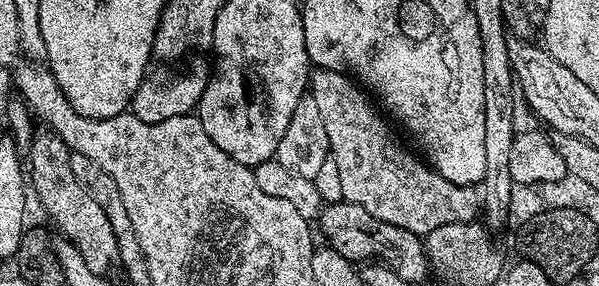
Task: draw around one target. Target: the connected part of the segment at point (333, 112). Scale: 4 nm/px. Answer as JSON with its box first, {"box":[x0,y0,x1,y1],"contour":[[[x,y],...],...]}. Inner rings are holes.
{"box":[307,67,478,238],"contour":[[[314,67],[309,73],[307,92],[312,96],[315,107],[319,110],[323,130],[327,130],[331,164],[332,167],[337,167],[337,184],[345,195],[342,197],[348,203],[363,206],[367,214],[375,214],[375,218],[383,222],[391,222],[391,226],[403,226],[403,230],[411,230],[422,238],[439,226],[447,226],[455,222],[465,224],[468,220],[478,219],[478,189],[468,184],[447,182],[447,178],[440,176],[420,155],[412,156],[397,141],[396,134],[389,129],[390,121],[380,111],[377,113],[373,109],[374,101],[346,73],[336,72],[330,68]]]}

